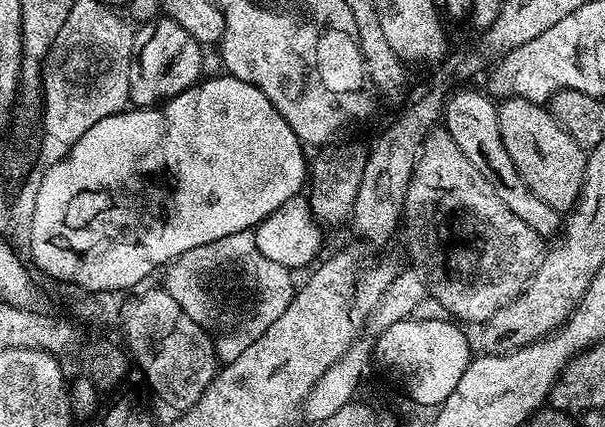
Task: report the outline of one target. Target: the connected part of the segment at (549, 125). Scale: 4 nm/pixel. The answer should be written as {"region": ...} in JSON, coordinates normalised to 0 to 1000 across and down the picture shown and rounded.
{"region":[[[836,227],[821,244],[826,321],[886,461],[898,466],[924,499],[936,499],[955,473],[969,415],[970,356],[922,286],[909,255],[871,232]]]}

